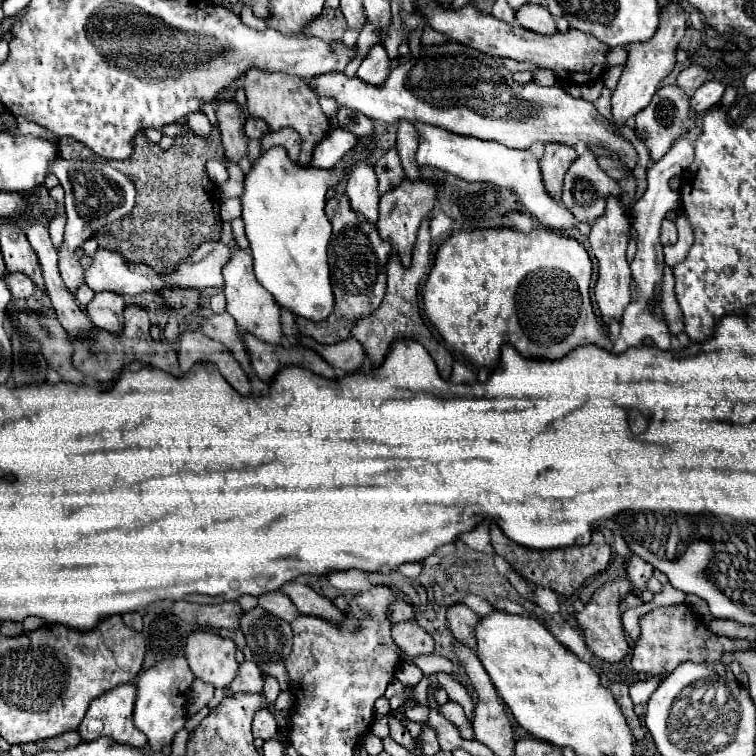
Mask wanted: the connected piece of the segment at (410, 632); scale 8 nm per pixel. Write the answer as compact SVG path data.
M417 622L393 624L393 642L409 656L433 654L433 638Z

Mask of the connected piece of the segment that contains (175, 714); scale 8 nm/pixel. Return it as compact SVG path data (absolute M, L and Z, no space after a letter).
M183 656L157 662L153 668L145 670L139 676L137 700L135 700L135 710L133 710L133 724L137 730L141 730L147 736L149 746L155 752L159 752L165 744L171 744L175 734L185 726L185 720L187 720L185 702L187 702L189 686L193 680L195 680L195 676L189 670Z

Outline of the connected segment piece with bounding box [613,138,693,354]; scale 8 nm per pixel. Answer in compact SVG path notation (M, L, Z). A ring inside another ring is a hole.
M681 138L669 148L669 152L659 162L655 162L647 170L647 190L633 208L633 228L637 230L637 254L635 254L635 260L631 262L631 276L635 282L635 298L623 312L620 334L613 346L613 354L621 354L633 346L639 346L643 338L651 338L655 346L661 350L671 348L673 334L669 332L669 326L663 318L663 310L659 310L659 302L657 302L661 292L661 282L663 282L663 268L665 268L663 244L659 240L659 232L661 232L661 222L665 220L665 214L673 208L681 208L679 192L673 192L669 188L669 178L683 174L691 162L693 162L693 144L687 138Z

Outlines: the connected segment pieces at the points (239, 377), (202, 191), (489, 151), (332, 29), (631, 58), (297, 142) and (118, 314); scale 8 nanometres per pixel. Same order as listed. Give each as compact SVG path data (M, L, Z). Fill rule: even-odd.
M189 330L179 336L179 366L183 372L189 372L193 364L197 362L211 362L219 368L221 376L243 396L251 394L251 384L247 380L247 374L239 366L239 362L233 358L225 346L219 342L207 338L199 330Z
M217 128L207 138L199 138L193 132L179 136L169 150L161 150L143 132L137 132L135 154L123 162L111 160L111 164L133 180L139 196L131 214L115 222L113 230L103 232L103 248L121 252L131 264L149 264L159 274L171 274L201 242L219 240L223 224L219 216L221 196L205 172L205 162L221 158L223 144Z
M415 124L415 130L419 134L419 146L415 152L415 160L419 166L431 166L445 170L453 176L459 176L467 182L489 182L501 188L513 190L523 206L547 228L551 230L565 230L571 228L575 218L573 214L557 200L553 200L543 186L541 174L539 174L539 160L529 150L515 150L507 148L499 142L487 142L479 138L467 138L453 132L447 132L443 128L431 126L431 124Z
M325 8L321 18L315 18L303 34L311 34L323 40L331 40L331 38L341 38L343 32L347 30L347 22L341 14L341 10L337 8L337 12L333 8Z
M669 4L661 12L661 22L659 22L655 36L643 44L629 46L627 64L623 68L619 84L613 90L613 98L611 98L611 116L613 116L615 124L627 124L629 118L633 118L639 110L649 106L653 94L659 90L661 80L665 80L671 74L671 70L675 68L675 50L685 34L685 28L687 28L687 24L685 24L683 8L679 4Z
M283 128L283 130L279 130L279 132L269 132L269 134L265 134L263 138L261 138L261 152L265 152L265 150L269 150L269 148L273 148L273 146L283 146L285 150L287 150L287 154L289 154L289 158L293 160L293 162L297 162L297 156L299 156L299 152L301 152L301 138L299 138L299 134L297 132L293 132L291 128Z
M99 292L89 304L87 314L97 328L109 334L119 334L123 328L123 310L125 310L123 296L117 296L113 292Z

